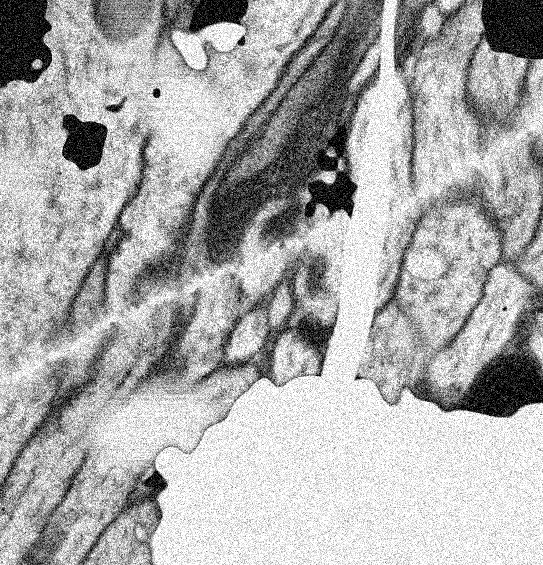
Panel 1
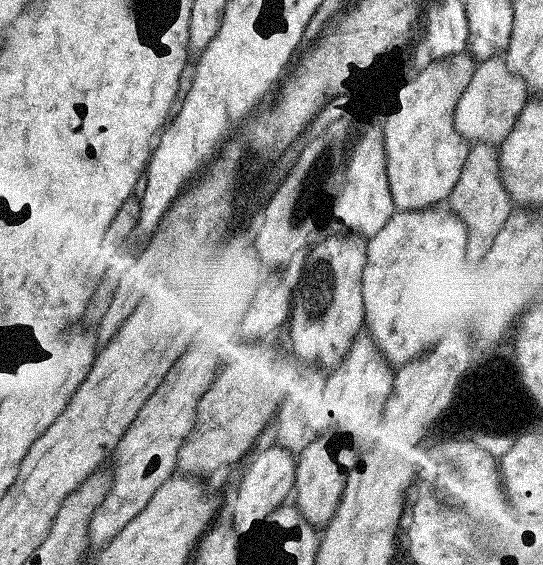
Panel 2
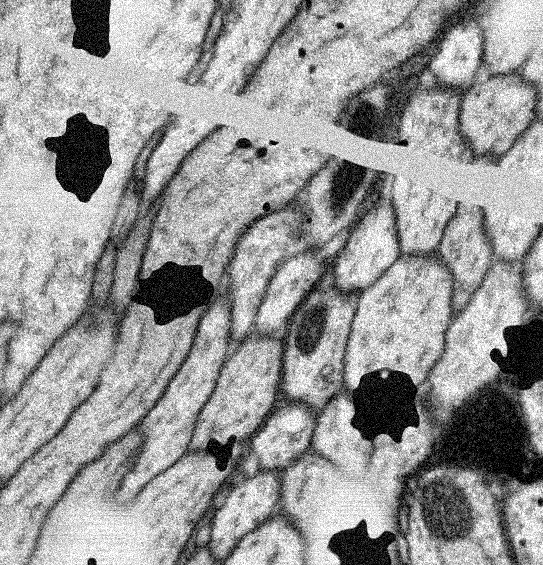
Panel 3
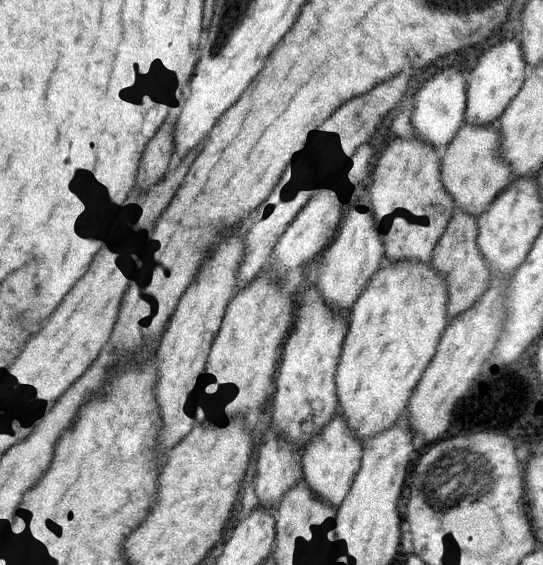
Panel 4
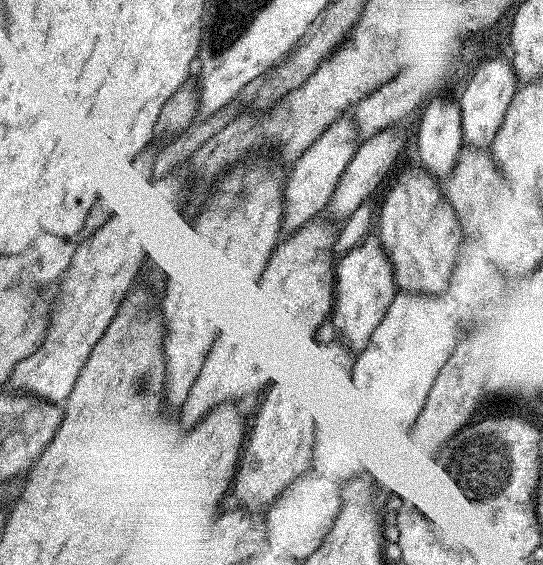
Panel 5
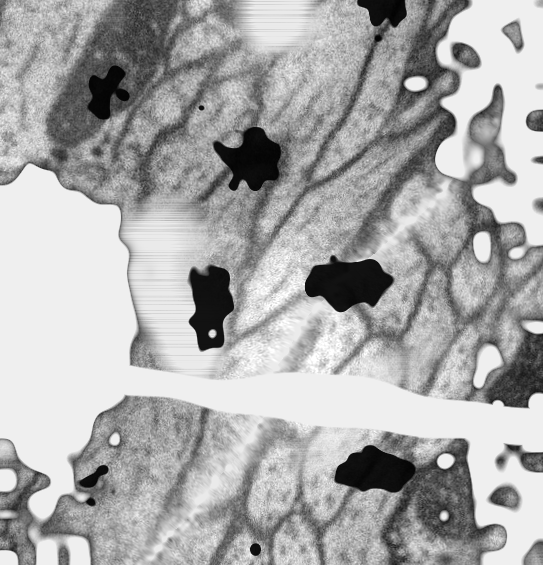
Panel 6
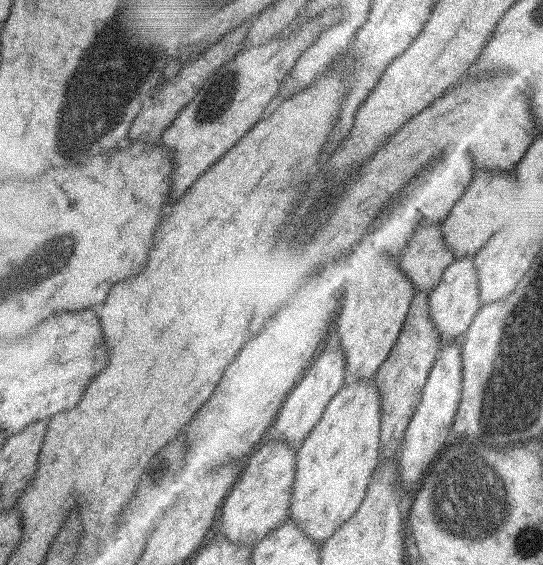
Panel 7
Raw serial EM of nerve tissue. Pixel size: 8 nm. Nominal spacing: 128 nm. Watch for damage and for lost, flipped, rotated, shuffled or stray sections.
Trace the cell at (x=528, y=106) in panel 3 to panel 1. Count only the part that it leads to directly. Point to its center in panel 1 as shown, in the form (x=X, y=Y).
(x=499, y=67)

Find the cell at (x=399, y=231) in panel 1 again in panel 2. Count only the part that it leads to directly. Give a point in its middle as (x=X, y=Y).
(x=329, y=311)

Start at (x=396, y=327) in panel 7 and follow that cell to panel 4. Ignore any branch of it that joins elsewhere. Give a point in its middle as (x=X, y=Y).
(x=410, y=203)

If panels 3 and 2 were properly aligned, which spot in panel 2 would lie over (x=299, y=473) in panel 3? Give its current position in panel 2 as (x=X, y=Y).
(x=304, y=486)

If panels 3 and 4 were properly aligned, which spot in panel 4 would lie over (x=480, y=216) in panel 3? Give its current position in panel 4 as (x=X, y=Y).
(x=489, y=208)

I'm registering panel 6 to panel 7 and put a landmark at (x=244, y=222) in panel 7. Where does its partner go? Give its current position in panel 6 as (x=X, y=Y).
(x=254, y=222)

